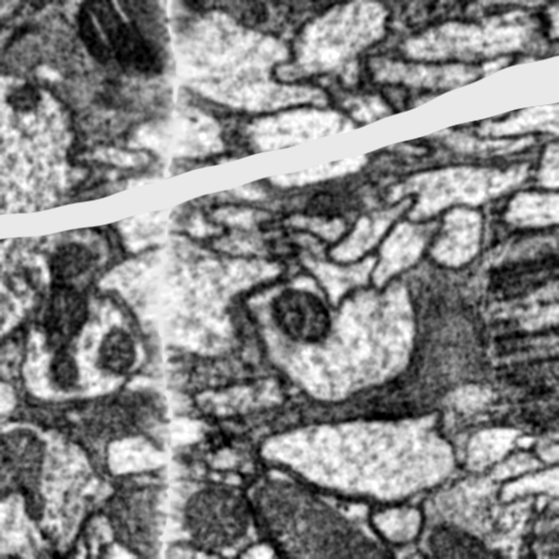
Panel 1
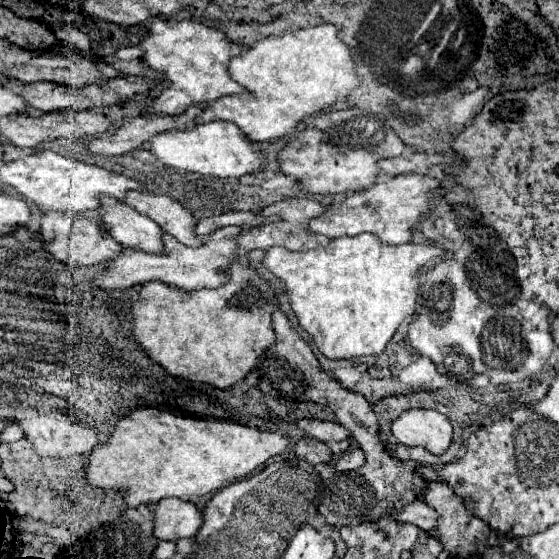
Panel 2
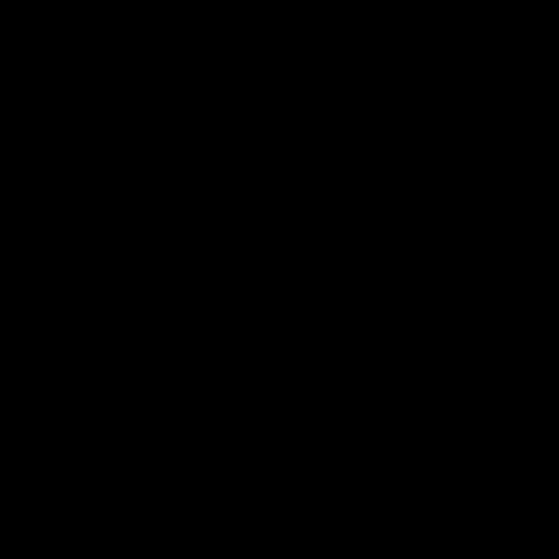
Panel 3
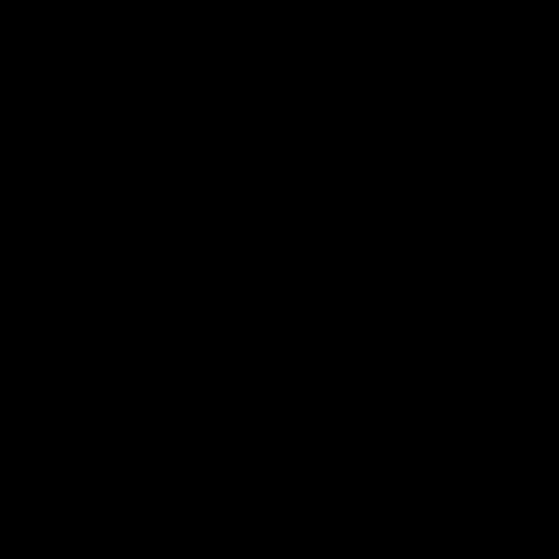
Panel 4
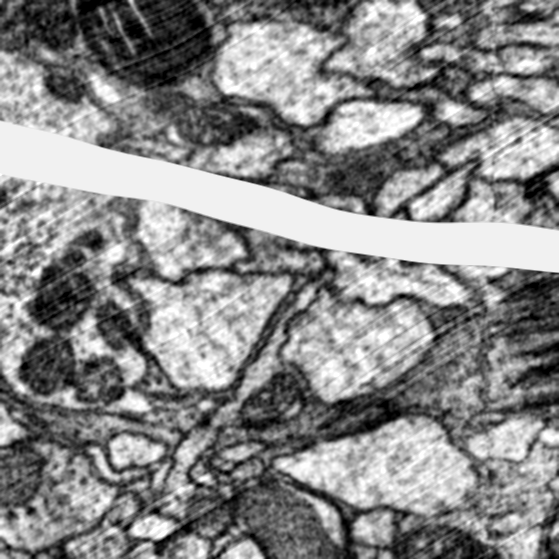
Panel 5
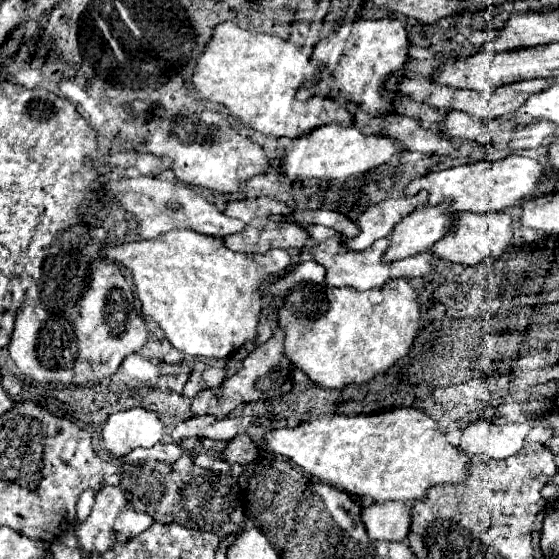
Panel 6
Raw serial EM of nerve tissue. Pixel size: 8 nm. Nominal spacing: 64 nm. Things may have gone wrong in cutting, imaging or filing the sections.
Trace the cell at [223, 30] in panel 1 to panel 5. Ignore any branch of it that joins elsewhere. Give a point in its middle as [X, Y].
[279, 66]

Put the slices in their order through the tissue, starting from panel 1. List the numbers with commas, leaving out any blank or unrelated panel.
1, 6, 2, 5

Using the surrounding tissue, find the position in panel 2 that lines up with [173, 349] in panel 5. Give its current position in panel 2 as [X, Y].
[379, 315]

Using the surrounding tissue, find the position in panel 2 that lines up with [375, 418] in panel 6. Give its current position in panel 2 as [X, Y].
[183, 418]

